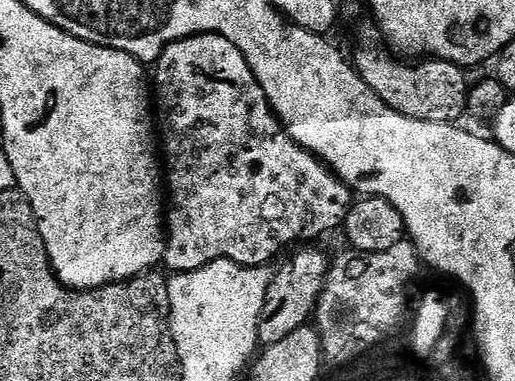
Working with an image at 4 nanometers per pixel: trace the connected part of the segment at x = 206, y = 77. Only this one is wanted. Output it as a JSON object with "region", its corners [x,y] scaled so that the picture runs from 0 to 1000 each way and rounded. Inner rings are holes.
{"region":[[[396,84],[388,94],[367,94],[355,105],[344,105],[309,142],[297,178],[295,252],[303,265],[303,336],[311,349],[311,399],[318,412],[318,483],[326,496],[326,554],[318,567],[322,604],[318,693],[320,701],[332,703],[328,709],[332,717],[388,709],[421,682],[449,682],[474,696],[476,703],[507,703],[522,696],[526,690],[522,682],[538,685],[565,646],[581,635],[616,633],[610,630],[616,619],[633,619],[639,609],[652,606],[654,598],[658,606],[670,591],[672,564],[683,533],[680,491],[650,451],[641,449],[617,412],[606,407],[594,388],[586,388],[559,354],[524,283],[520,257],[505,215],[497,215],[493,189],[482,173],[474,142],[458,121],[450,121],[443,100],[421,94],[416,84]]]}

